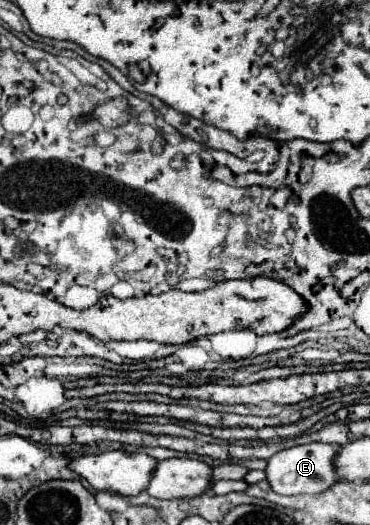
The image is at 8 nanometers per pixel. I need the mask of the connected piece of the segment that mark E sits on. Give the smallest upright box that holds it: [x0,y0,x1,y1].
[264,442,338,494]

